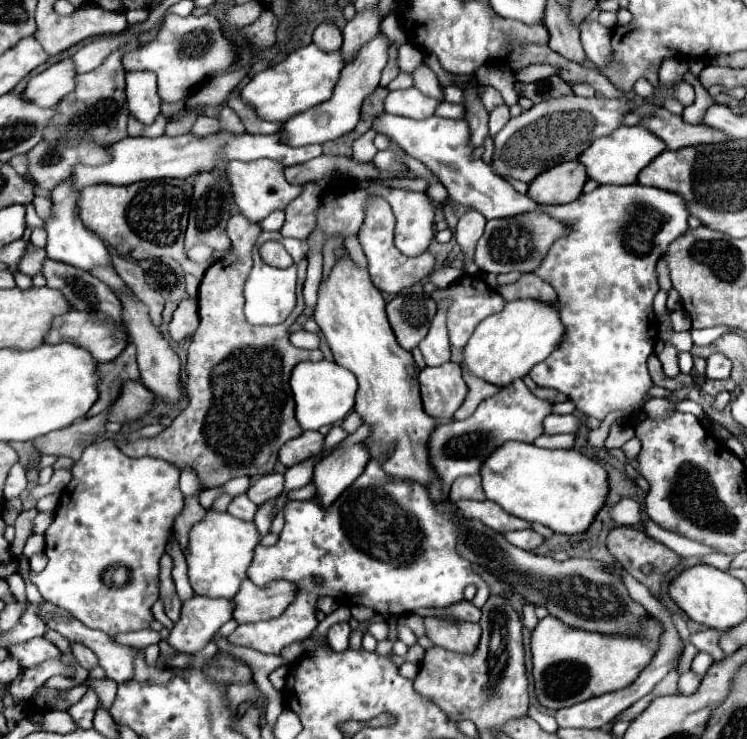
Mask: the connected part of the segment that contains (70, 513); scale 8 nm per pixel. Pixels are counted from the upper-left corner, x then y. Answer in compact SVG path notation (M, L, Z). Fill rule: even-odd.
M111 439L89 445L71 471L73 479L63 489L55 519L45 531L49 563L41 573L29 571L27 577L47 601L69 611L89 629L99 629L109 637L147 629L153 621L151 607L159 597L159 559L165 553L167 533L183 509L179 471L163 459L127 457L113 447Z

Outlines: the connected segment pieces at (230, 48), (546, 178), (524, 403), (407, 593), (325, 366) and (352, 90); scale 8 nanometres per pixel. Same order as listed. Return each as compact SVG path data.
M175 13L165 15L163 27L157 37L139 43L137 49L123 55L125 71L153 71L157 75L157 91L161 101L175 103L185 99L195 87L207 81L213 73L229 71L237 61L235 45L225 37L223 27L215 15L187 15L179 17Z
M567 161L547 169L545 173L539 173L535 181L529 183L527 195L537 203L563 205L575 201L581 195L585 181L587 173L583 165L579 165L579 161Z
M523 379L503 387L493 397L479 403L477 411L465 421L449 421L439 425L429 441L431 463L437 469L443 487L449 489L451 483L461 475L477 475L485 459L507 441L533 443L543 433L543 419L553 413L553 403L535 397Z
M371 459L371 461L367 463L363 475L359 475L357 481L355 481L331 507L327 507L327 509L323 509L315 499L309 499L309 501L289 501L289 503L285 505L285 527L283 527L283 531L281 531L279 541L277 541L275 545L271 545L271 547L265 547L265 545L261 545L261 543L255 547L255 555L253 555L253 561L251 561L251 565L249 565L249 569L247 569L247 577L249 577L255 585L267 585L271 579L287 579L287 581L293 581L293 583L299 585L299 597L297 597L297 601L293 601L293 605L291 605L281 617L269 619L269 621L257 621L257 623L243 623L243 625L239 625L227 639L229 639L233 645L243 645L243 647L257 649L257 651L261 651L261 653L279 655L279 651L281 651L283 647L287 647L287 645L291 645L291 643L295 643L295 641L307 639L307 637L313 633L313 630L319 623L315 612L317 597L321 597L321 595L329 595L329 597L333 597L333 599L337 599L339 603L345 603L345 605L357 605L357 603L359 603L359 605L367 605L367 607L375 609L377 613L405 615L405 613L411 613L415 607L447 607L447 605L451 605L451 603L457 603L457 601L463 599L465 587L467 587L467 585L475 585L477 589L481 589L481 605L483 605L483 603L489 599L489 589L487 589L485 581L483 581L479 575L475 575L475 573L471 571L471 563L467 563L463 557L457 555L455 541L457 541L459 521L458 518L454 518L457 517L457 513L455 513L457 512L457 508L454 503L450 503L452 507L451 511L454 513L449 514L449 516L452 517L444 517L447 516L445 513L437 513L437 511L433 509L433 503L431 503L431 499L429 499L429 493L427 493L427 489L425 489L423 485L413 483L413 481L393 479L393 477L385 475L383 469L381 469L381 459Z
M303 361L297 363L291 373L291 389L295 399L295 417L301 429L319 429L323 425L333 425L343 421L351 413L357 393L357 381L351 371L333 361Z
M377 33L375 39L371 39L357 55L357 59L349 65L343 67L341 77L333 89L331 99L315 105L315 109L307 109L303 113L293 115L289 121L283 123L281 127L281 141L291 145L291 147L303 147L303 145L311 145L311 143L325 143L325 141L333 141L339 139L347 133L351 133L359 121L359 109L361 103L367 95L371 95L375 91L375 87L379 85L381 79L381 71L387 65L387 49L389 49L389 39L383 33Z

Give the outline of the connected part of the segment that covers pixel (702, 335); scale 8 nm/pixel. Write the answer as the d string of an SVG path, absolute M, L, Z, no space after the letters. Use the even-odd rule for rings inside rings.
M717 325L713 329L691 329L691 337L693 337L693 343L697 345L709 345L713 343L717 337L721 337L723 333L727 333L731 327L723 327L723 325Z

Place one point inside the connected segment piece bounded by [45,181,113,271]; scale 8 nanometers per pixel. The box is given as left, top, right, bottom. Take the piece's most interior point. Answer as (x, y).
(68, 240)

